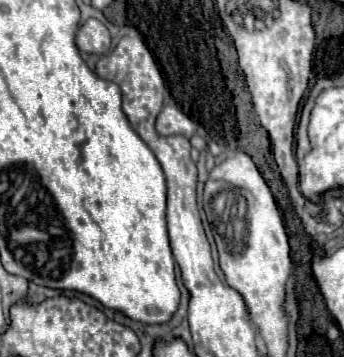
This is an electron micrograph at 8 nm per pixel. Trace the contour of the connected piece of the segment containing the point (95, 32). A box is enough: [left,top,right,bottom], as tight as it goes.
[76,18,110,54]

